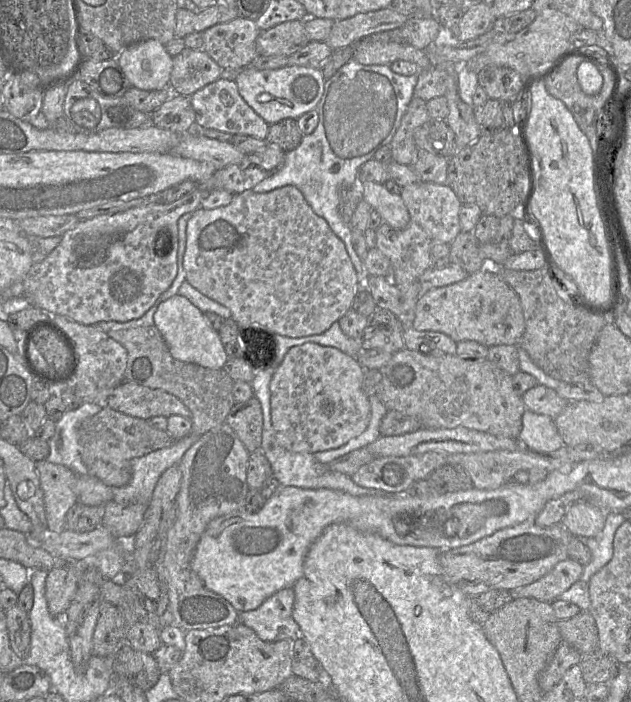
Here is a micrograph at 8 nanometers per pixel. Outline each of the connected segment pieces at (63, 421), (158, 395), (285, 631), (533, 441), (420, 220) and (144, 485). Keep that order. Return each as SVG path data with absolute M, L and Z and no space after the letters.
M83 402L77 409L66 410L55 422L55 433L48 441L50 452L48 462L63 465L79 475L88 475L83 463L78 439L79 424L101 411L103 406Z
M123 381L113 389L106 406L143 420L155 416L191 417L190 410L176 396L128 381Z
M292 588L281 589L257 609L238 613L238 622L253 629L263 641L294 641L301 637L293 618L294 599Z
M527 409L523 413L519 441L524 448L542 454L554 452L565 445L554 419Z
M418 182L403 187L400 194L410 214L410 221L421 226L433 242L451 244L461 232L459 211L462 203L447 184Z
M206 432L175 440L168 447L158 449L131 462L132 478L123 487L113 488L113 500L120 504L149 503L162 473L180 464L186 451Z

